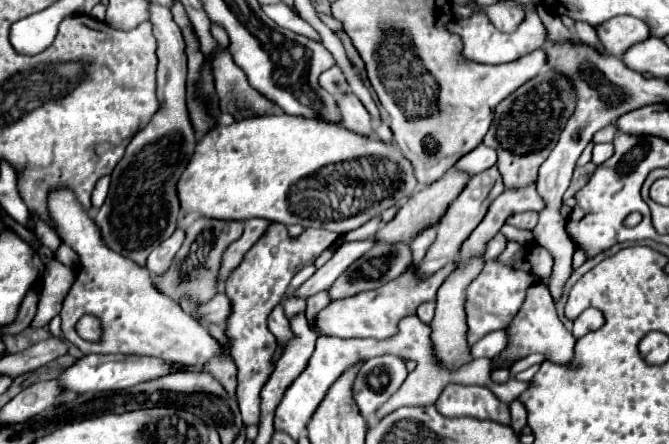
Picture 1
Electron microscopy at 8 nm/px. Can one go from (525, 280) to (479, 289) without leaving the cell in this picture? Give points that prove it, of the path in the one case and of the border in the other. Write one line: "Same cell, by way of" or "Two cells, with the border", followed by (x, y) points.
Same cell, by way of (484, 291)

